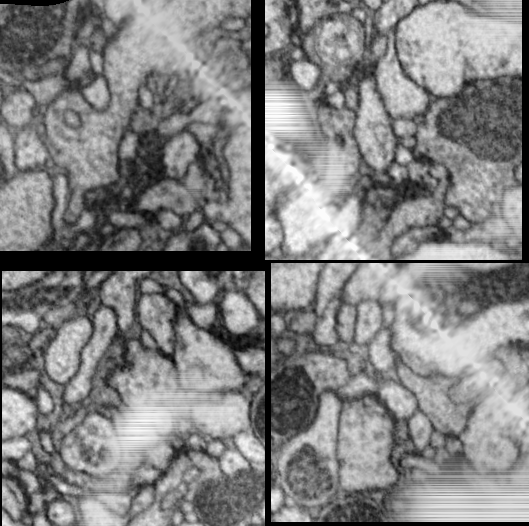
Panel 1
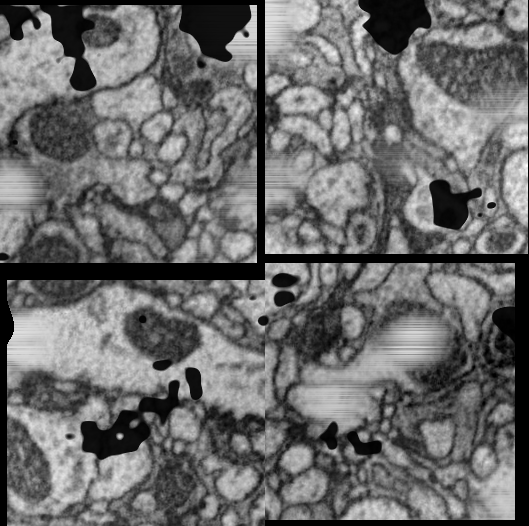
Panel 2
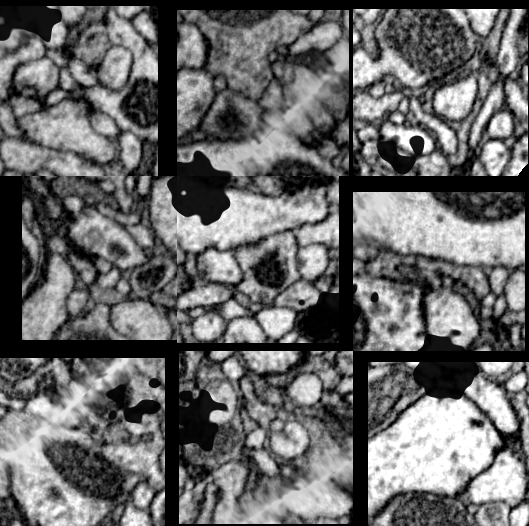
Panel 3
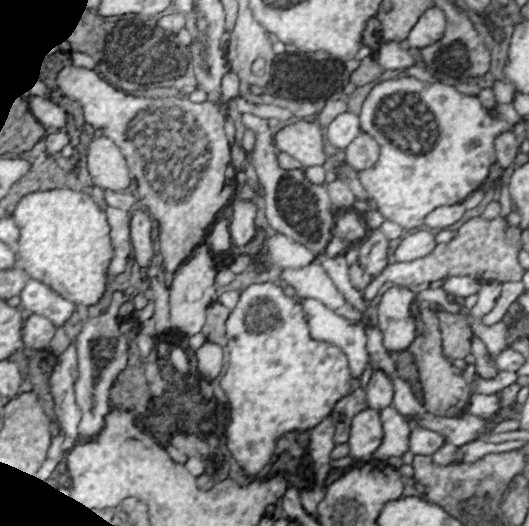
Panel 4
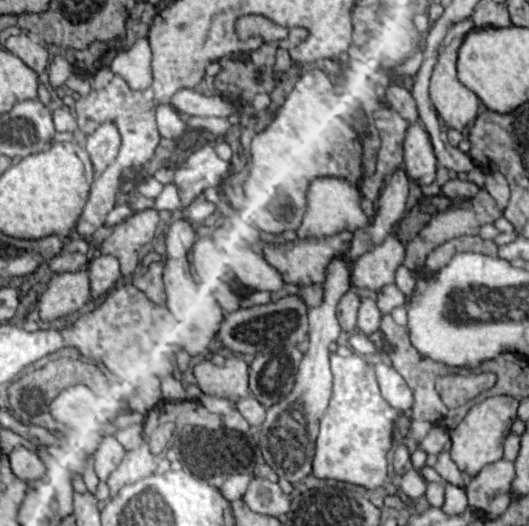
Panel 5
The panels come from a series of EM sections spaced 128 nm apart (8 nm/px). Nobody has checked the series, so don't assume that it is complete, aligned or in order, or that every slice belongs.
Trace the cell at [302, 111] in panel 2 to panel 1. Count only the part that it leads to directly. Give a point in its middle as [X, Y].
[180, 151]

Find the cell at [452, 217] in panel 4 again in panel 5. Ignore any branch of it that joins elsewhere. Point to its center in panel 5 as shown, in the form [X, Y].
[395, 391]

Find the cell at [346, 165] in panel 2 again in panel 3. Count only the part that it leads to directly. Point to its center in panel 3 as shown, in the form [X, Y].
[113, 71]

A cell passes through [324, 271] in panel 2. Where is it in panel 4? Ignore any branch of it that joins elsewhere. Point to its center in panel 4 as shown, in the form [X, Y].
[286, 253]

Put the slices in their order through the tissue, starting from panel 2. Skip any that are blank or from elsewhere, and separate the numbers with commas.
2, 3, 1, 5, 4

